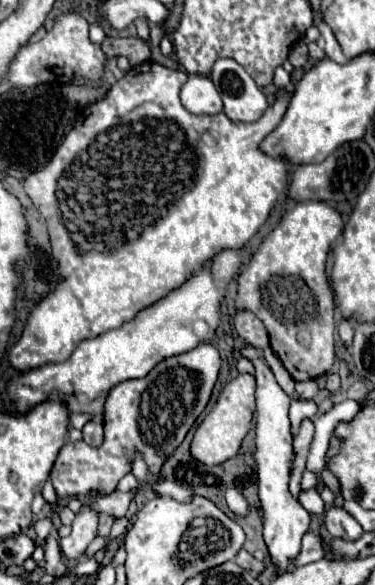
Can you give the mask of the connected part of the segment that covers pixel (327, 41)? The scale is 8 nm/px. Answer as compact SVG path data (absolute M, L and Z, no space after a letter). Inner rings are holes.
M319 22L319 24L317 24L317 28L319 28L319 32L321 32L321 38L317 40L319 48L323 48L323 50L325 50L325 54L327 54L331 60L339 62L339 64L347 62L347 58L343 56L341 46L339 46L339 42L335 40L335 36L333 36L331 28L329 28L325 22Z

